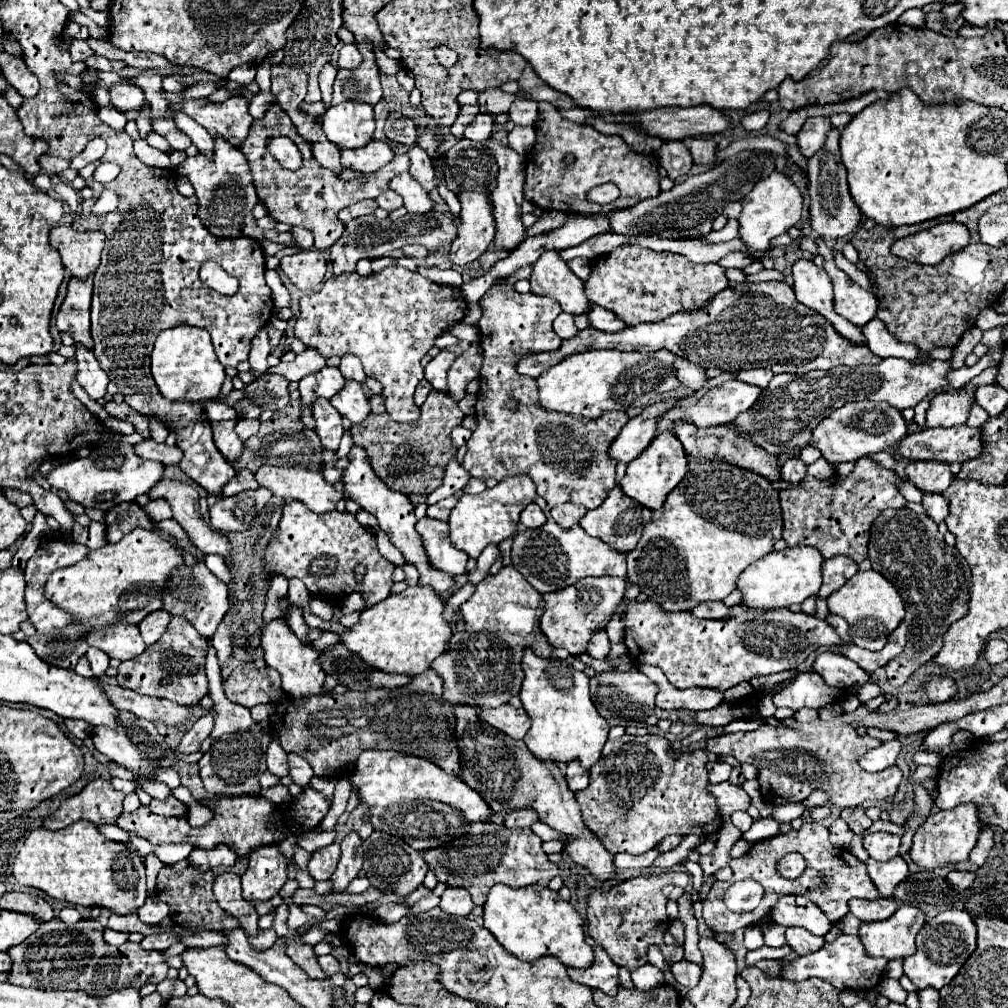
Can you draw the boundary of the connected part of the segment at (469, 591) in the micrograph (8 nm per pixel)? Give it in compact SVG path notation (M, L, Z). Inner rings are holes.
M467 583L467 585L463 585L451 599L449 599L449 603L445 605L445 617L449 619L449 623L451 623L451 627L453 627L453 633L455 633L455 619L453 619L453 609L457 609L461 603L465 603L471 595L473 595L473 591L475 591L475 583Z

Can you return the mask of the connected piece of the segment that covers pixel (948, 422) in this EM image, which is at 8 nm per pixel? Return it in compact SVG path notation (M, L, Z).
M997 365L987 367L981 375L973 377L965 387L961 387L955 393L947 391L947 393L935 395L929 409L927 409L927 427L963 425L969 417L971 405L975 403L975 395L973 395L975 389L981 385L995 383L995 375L997 375Z

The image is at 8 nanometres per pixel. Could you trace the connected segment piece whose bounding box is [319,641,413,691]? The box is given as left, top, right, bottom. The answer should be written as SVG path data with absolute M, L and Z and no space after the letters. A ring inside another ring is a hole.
M341 641L319 651L319 663L327 675L333 675L339 685L353 691L367 689L397 689L411 683L413 677L399 673L383 673L361 661L353 651L349 651Z

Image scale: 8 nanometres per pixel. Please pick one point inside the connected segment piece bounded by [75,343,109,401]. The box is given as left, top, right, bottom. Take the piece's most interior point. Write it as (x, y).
(90, 376)

